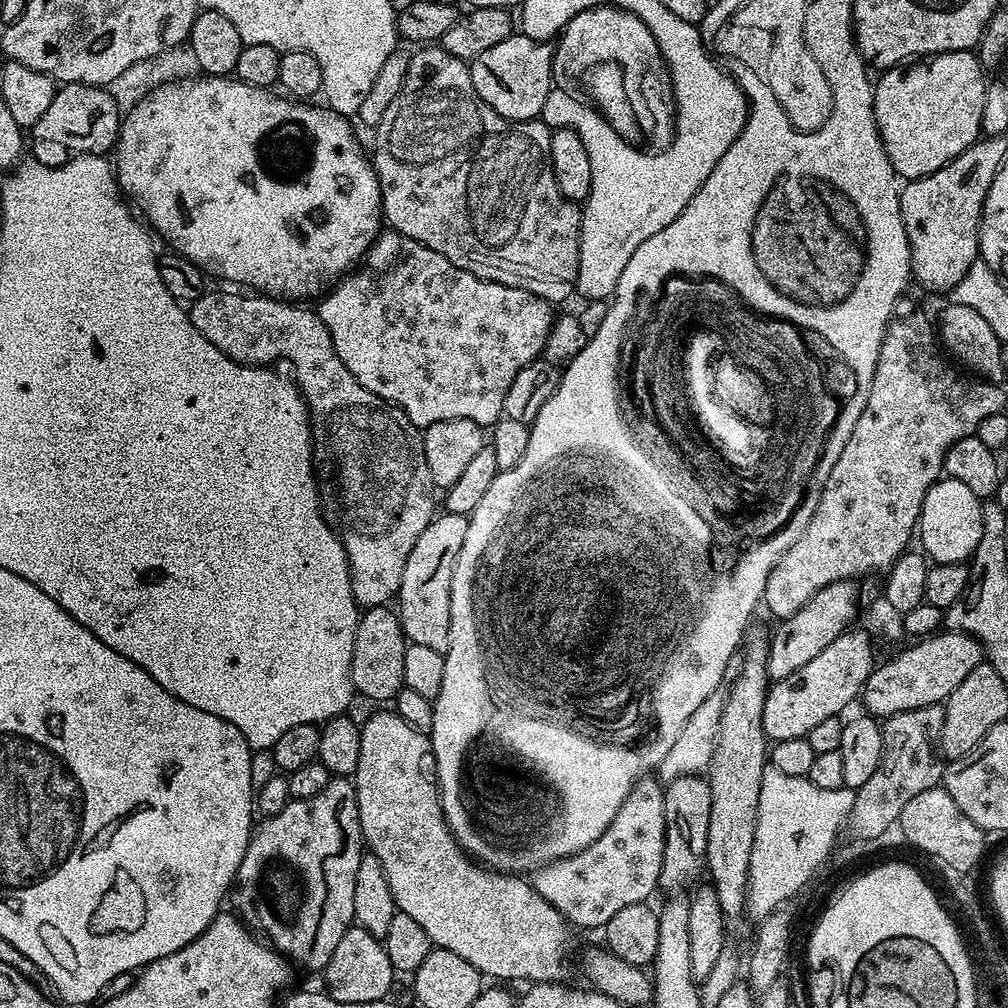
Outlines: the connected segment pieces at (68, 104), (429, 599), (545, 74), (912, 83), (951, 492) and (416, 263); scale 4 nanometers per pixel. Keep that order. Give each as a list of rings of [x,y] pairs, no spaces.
[[[66,84],[57,87],[54,102],[42,118],[31,128],[31,135],[69,148],[72,154],[108,154],[115,149],[116,139],[120,137],[122,111],[109,89],[95,84]]]
[[[445,511],[444,516],[437,515],[418,534],[410,558],[402,570],[398,601],[400,625],[404,638],[409,644],[430,646],[430,650],[444,653],[450,642],[450,582],[454,574],[454,562],[462,550],[462,538],[466,538],[468,516],[459,516]]]
[[[513,34],[506,38],[506,42],[498,42],[498,46],[482,50],[482,54],[478,54],[470,64],[478,98],[482,98],[486,106],[490,106],[507,120],[537,119],[546,98],[554,91],[553,51],[551,43],[537,42],[523,34]]]
[[[975,51],[942,52],[913,64],[916,64],[913,68],[897,66],[883,69],[879,73],[880,80],[878,76],[872,89],[876,128],[892,163],[893,173],[905,181],[934,174],[934,170],[946,166],[981,139],[982,102],[988,89],[986,79],[984,80],[986,69]]]
[[[941,478],[930,486],[926,498],[922,502],[920,523],[918,525],[918,544],[932,564],[961,564],[974,554],[978,546],[978,538],[982,538],[982,510],[984,504],[981,497],[970,490],[963,482]]]
[[[391,230],[381,231],[359,267],[331,285],[319,301],[319,318],[330,330],[330,342],[342,358],[342,366],[370,394],[399,406],[418,429],[447,420],[495,425],[504,416],[510,382],[544,351],[554,319],[553,305],[521,288],[470,274],[430,250],[430,246]]]

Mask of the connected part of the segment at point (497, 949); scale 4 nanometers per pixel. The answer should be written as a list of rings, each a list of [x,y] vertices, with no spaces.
[[[394,710],[376,712],[368,721],[363,721],[360,737],[362,754],[358,754],[354,773],[360,829],[367,851],[382,862],[397,909],[410,914],[410,918],[426,930],[435,947],[450,950],[458,954],[458,958],[466,958],[466,962],[485,977],[493,976],[496,979],[493,981],[528,980],[542,984],[567,981],[572,966],[574,970],[574,960],[572,964],[568,957],[573,929],[564,915],[554,910],[554,906],[550,906],[550,902],[546,902],[546,898],[542,898],[527,879],[491,871],[464,851],[444,820],[440,789],[436,786],[436,764],[430,759],[432,746],[429,737],[414,730],[414,726]]]

